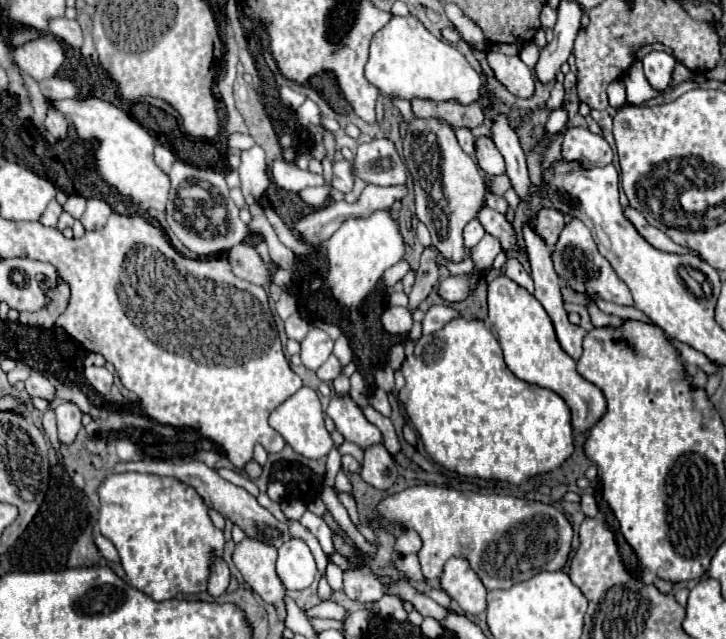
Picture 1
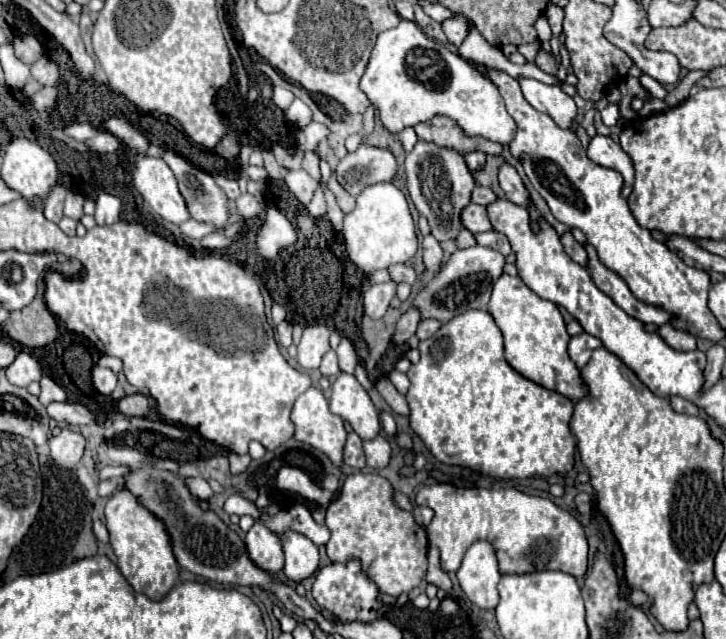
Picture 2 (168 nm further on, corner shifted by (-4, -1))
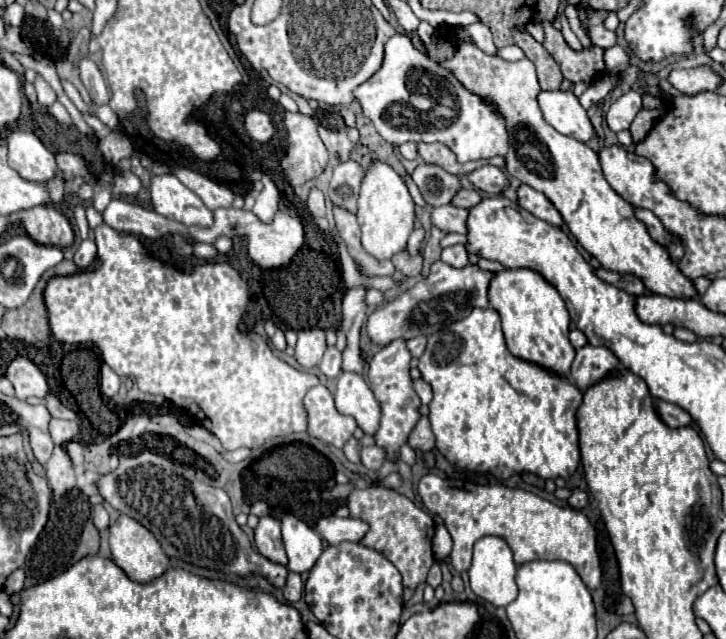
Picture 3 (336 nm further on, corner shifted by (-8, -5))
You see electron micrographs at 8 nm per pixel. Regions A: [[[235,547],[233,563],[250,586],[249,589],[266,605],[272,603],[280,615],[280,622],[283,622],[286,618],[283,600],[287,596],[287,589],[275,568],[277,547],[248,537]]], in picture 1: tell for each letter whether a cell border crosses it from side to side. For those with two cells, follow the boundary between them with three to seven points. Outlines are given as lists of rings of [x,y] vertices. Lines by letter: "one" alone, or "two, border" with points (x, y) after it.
A: one

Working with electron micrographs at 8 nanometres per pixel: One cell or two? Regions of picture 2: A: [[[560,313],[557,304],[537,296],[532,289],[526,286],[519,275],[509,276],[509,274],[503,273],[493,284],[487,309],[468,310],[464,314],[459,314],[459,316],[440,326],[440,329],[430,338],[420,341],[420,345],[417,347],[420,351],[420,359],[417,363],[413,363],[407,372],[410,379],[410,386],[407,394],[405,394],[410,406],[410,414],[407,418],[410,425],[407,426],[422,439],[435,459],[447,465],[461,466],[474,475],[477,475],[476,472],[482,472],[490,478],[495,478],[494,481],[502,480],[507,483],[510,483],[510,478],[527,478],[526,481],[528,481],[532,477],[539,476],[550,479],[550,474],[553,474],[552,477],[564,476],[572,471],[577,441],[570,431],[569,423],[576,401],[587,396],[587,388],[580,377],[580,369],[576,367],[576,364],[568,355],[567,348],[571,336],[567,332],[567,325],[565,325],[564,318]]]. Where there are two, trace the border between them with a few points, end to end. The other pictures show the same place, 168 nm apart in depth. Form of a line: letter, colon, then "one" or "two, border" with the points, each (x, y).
A: two, border (487, 309), (502, 334), (505, 359), (526, 377), (566, 395), (574, 403)

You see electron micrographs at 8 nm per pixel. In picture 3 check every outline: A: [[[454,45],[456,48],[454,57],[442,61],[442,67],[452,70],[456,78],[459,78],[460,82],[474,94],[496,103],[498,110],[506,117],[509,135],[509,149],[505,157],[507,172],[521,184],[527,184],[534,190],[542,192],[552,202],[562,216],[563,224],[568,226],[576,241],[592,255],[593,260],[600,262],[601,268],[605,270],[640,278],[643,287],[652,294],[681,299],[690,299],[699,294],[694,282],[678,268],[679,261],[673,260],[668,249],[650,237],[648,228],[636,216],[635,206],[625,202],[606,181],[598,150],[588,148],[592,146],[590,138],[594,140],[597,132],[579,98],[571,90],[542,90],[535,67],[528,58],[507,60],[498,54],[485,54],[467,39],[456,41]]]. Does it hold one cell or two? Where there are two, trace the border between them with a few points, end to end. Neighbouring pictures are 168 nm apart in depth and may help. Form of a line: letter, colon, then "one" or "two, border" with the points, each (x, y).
A: two, border (541, 89), (536, 98), (543, 117), (557, 131), (589, 144)

